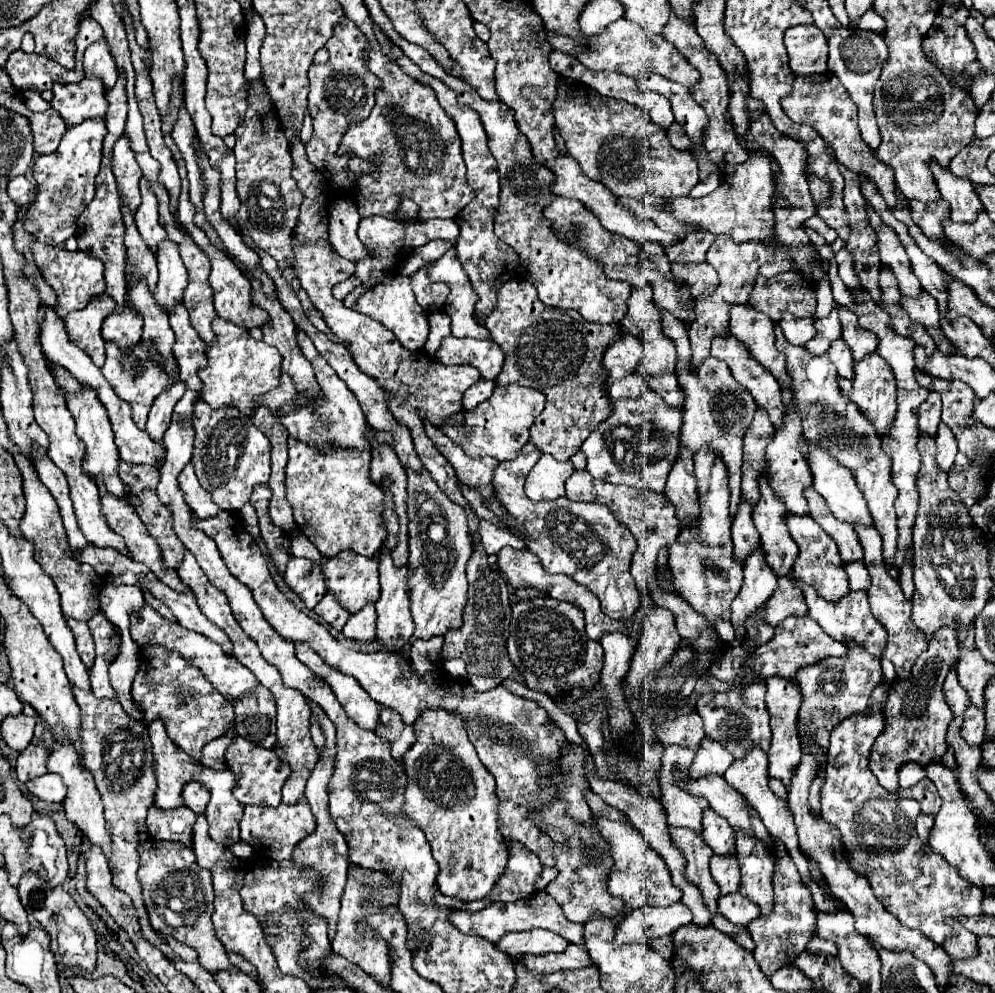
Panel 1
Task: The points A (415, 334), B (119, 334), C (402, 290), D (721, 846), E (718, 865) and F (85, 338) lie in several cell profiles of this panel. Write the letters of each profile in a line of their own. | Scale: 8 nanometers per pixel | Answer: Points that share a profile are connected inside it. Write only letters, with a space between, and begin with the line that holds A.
A C
B
D
E
F

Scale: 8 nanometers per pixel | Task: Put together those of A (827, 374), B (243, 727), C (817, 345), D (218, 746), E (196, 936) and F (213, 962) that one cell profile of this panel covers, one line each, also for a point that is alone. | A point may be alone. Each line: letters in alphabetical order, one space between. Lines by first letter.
A
B
C
D
E F

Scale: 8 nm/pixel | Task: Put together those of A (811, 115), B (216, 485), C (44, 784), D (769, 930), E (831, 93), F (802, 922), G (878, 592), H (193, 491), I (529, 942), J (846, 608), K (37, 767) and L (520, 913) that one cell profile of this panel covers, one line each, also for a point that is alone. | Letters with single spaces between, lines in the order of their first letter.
A E
B
C
D F
G
H
I
J
K
L

